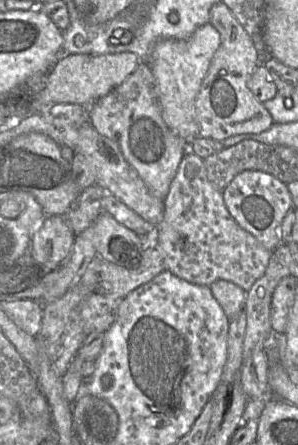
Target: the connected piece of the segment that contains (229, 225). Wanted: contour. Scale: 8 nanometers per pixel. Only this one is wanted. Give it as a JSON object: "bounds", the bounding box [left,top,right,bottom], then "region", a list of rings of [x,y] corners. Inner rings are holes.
{"bounds":[154,151,272,291],"region":[[[187,151],[183,156],[168,194],[164,200],[164,216],[156,226],[154,245],[160,250],[165,270],[190,283],[211,286],[217,280],[227,280],[245,291],[265,272],[272,251],[266,249],[251,233],[241,228],[229,213],[221,190],[208,179],[204,159]]]}

